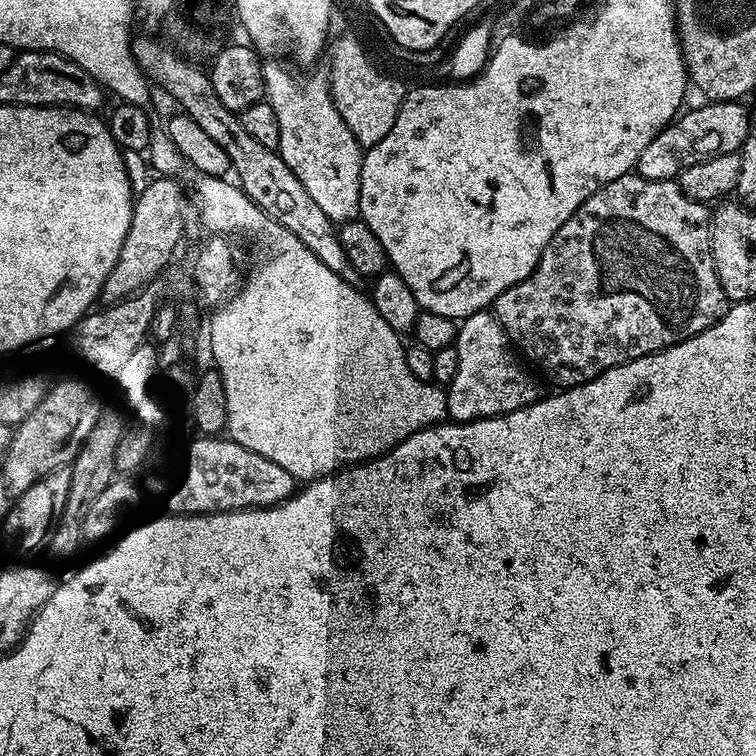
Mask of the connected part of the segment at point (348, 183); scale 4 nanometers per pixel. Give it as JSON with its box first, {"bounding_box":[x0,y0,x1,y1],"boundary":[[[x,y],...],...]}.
{"bounding_box":[264,62,364,225],"boundary":[[[276,62],[264,64],[264,94],[274,114],[278,114],[280,157],[284,159],[286,166],[290,166],[290,170],[294,170],[294,174],[298,174],[298,182],[306,186],[310,198],[314,198],[318,207],[335,220],[337,225],[357,219],[360,215],[360,175],[364,152],[332,100],[329,81],[323,75],[308,76],[304,81],[300,81],[286,65],[272,63]]]}

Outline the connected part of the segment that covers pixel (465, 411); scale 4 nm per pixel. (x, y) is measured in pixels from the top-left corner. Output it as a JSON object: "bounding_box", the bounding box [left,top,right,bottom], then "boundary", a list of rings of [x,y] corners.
{"bounding_box":[446,311,542,421],"boundary":[[[491,311],[475,312],[465,320],[459,321],[454,346],[458,350],[458,374],[454,374],[454,382],[446,388],[448,414],[453,421],[485,420],[491,416],[510,414],[514,410],[522,410],[533,404],[535,400],[541,399],[542,391],[540,392],[539,386],[532,381],[531,374],[524,369],[525,361],[518,355],[512,341],[504,333],[504,327]]]}

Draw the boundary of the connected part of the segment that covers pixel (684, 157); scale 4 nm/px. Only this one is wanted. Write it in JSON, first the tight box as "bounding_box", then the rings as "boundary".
{"bounding_box":[634,100,749,180],"boundary":[[[714,100],[704,102],[701,108],[692,108],[688,113],[685,111],[671,124],[667,124],[654,138],[654,142],[646,146],[646,150],[642,150],[634,165],[635,175],[647,180],[676,180],[682,170],[698,162],[706,162],[731,152],[739,153],[748,133],[749,109],[742,105],[734,100]]]}

